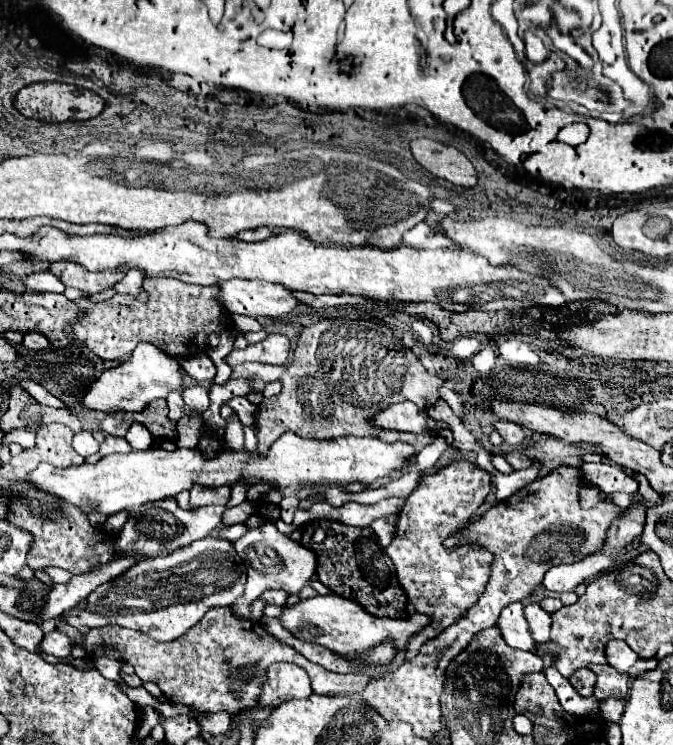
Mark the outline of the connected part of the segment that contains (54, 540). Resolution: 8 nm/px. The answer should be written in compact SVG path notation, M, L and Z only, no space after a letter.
M27 491L27 495L15 503L15 515L11 515L9 521L35 535L35 547L27 557L27 565L35 571L43 571L45 567L61 567L73 575L79 575L97 569L99 565L105 565L113 559L115 539L109 533L101 535L101 531L91 527L83 511L75 511L75 507L67 503L59 503L59 499L51 499L51 495Z

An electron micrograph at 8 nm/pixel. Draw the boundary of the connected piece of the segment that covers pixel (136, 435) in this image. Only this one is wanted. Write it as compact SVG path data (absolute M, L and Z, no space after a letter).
M139 423L131 425L131 429L127 431L125 439L129 441L129 445L131 445L133 449L139 449L139 447L149 447L149 445L151 445L151 441L153 441L151 433L149 433L143 425L139 425Z

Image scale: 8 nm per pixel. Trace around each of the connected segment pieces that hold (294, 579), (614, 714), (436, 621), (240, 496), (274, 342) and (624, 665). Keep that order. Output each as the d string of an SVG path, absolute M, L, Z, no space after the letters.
M265 523L261 527L257 527L255 531L245 533L233 545L247 567L245 595L239 603L233 603L233 613L239 615L241 619L249 617L251 599L257 599L257 595L261 595L263 591L283 589L289 595L297 595L309 581L317 579L317 555L311 549L307 549L305 545L301 545L299 541L293 541L291 537L279 533L273 523Z
M607 699L607 701L599 703L599 709L601 709L603 717L607 721L615 721L615 723L619 723L619 715L623 713L623 707L625 707L625 703L623 701L615 701L615 699Z
M457 461L439 469L437 473L423 475L419 479L419 487L411 493L399 513L395 539L385 549L385 553L395 565L395 575L407 593L407 603L411 603L417 613L423 613L431 619L429 625L411 635L405 653L407 659L413 659L425 641L457 622L477 602L483 585L487 583L487 565L491 563L491 553L477 547L447 551L441 541L451 531L463 529L463 525L469 523L471 515L479 509L489 491L491 475L487 471L469 461Z
M237 481L235 485L233 485L233 491L231 491L231 501L227 503L227 507L235 507L235 505L239 505L239 503L243 503L245 501L245 493L247 493L247 483L245 481Z
M267 335L261 343L249 345L247 349L233 349L225 361L231 367L241 363L267 363L267 365L283 365L289 355L289 341L285 335Z
M611 641L607 643L607 661L611 661L611 665L617 671L627 671L633 663L637 663L639 655L623 641Z

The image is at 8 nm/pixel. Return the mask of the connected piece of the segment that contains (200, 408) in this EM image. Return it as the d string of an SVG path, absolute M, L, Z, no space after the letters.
M187 387L187 391L183 391L183 401L197 413L203 413L209 409L211 399L209 399L209 389L205 387Z

